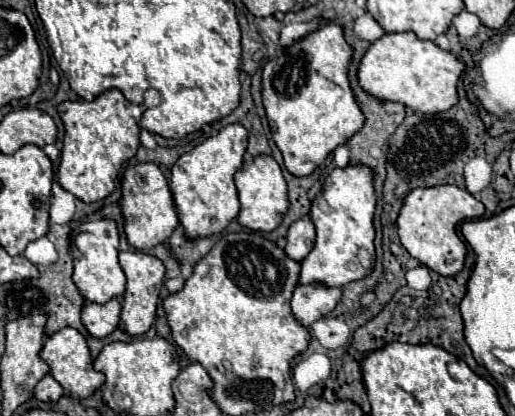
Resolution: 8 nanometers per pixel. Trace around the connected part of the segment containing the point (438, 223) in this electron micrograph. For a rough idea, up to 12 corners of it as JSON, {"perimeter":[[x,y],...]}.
{"perimeter":[[458,186],[414,188],[402,246],[440,276],[464,268],[456,226],[484,204]]}

